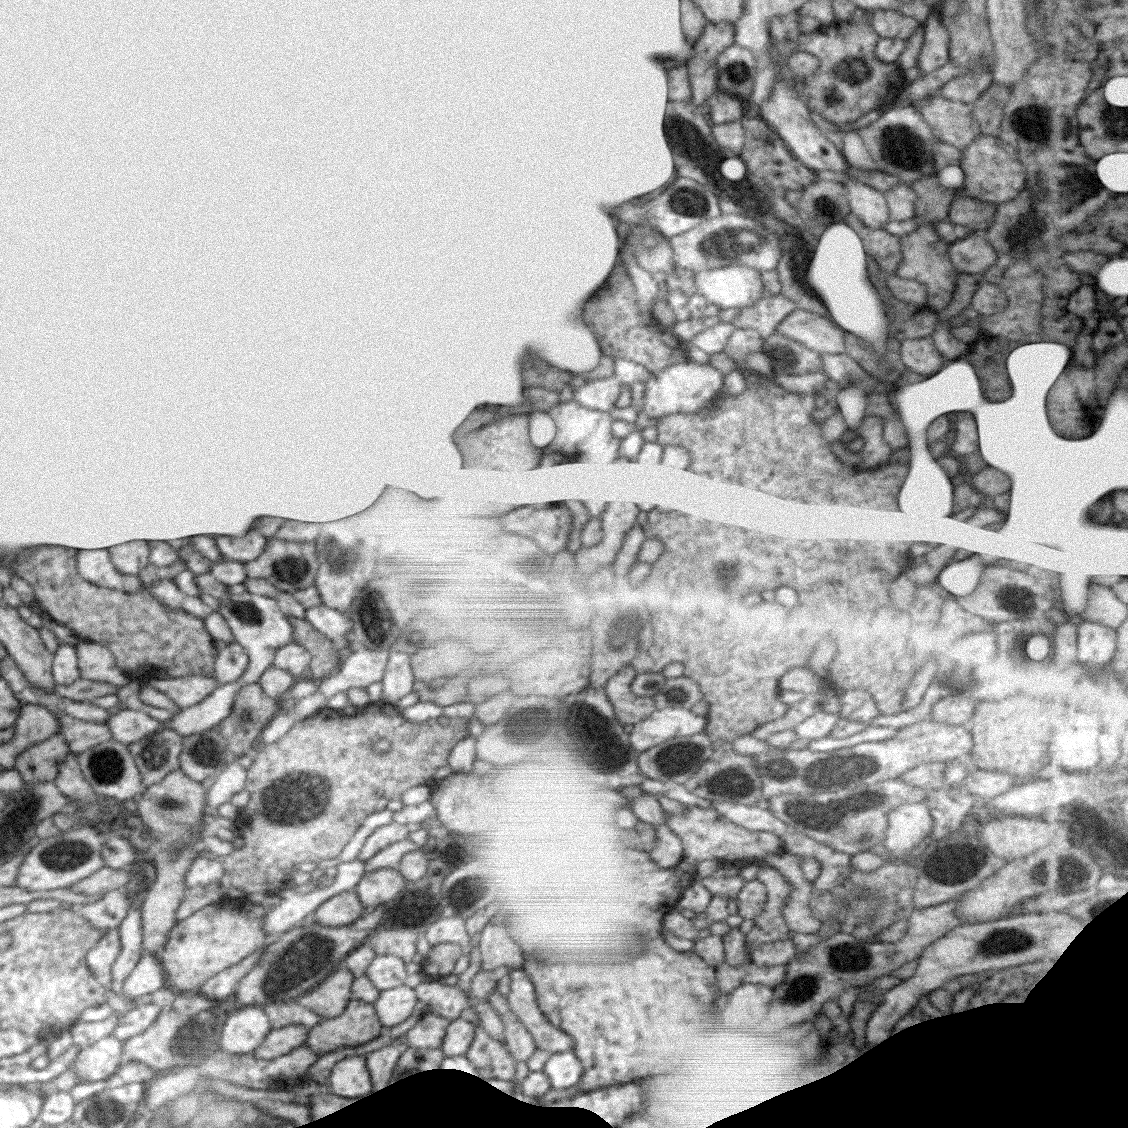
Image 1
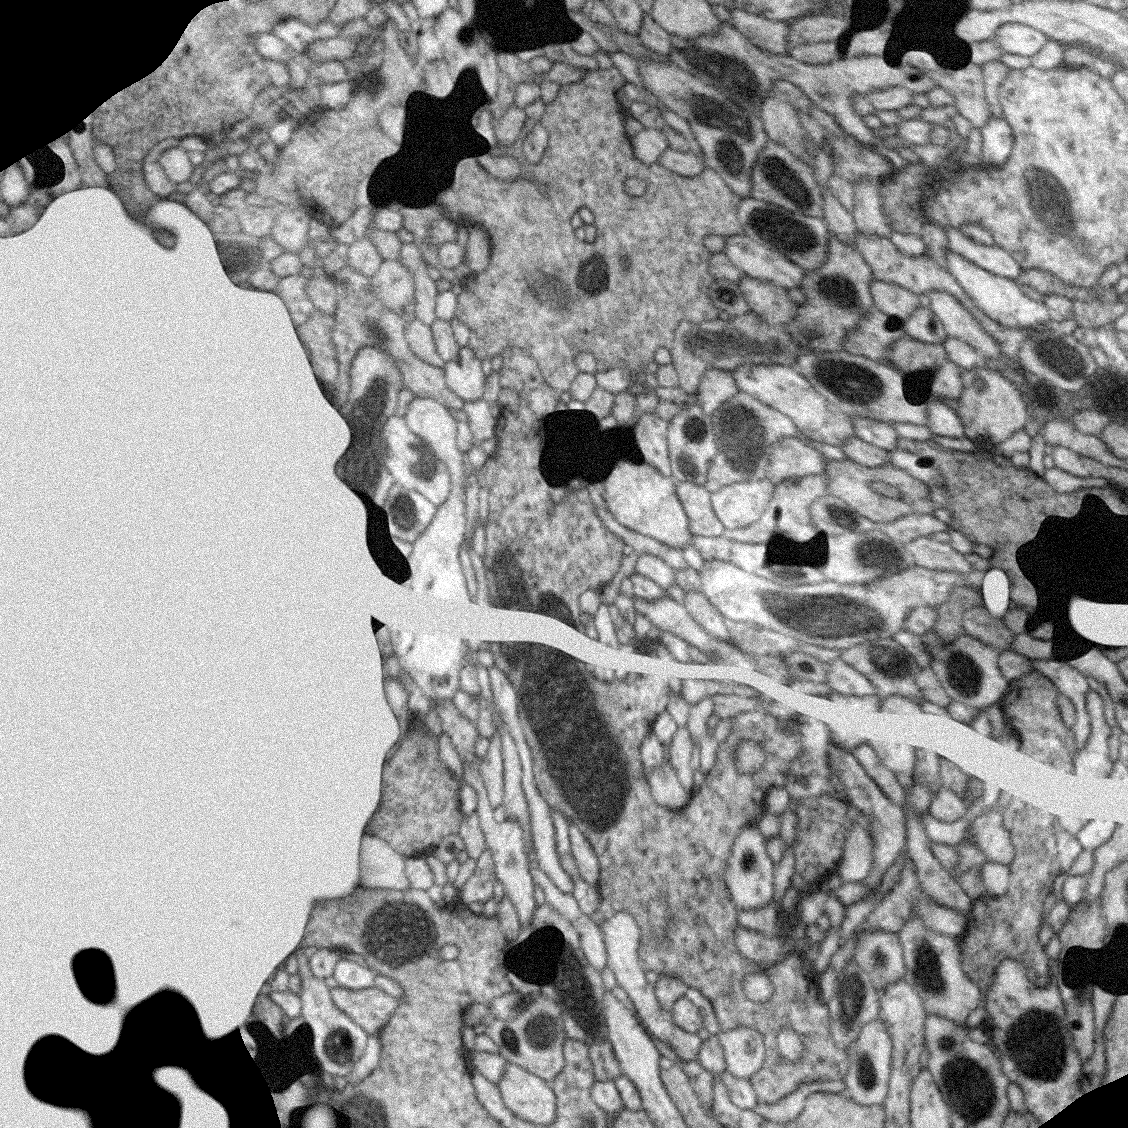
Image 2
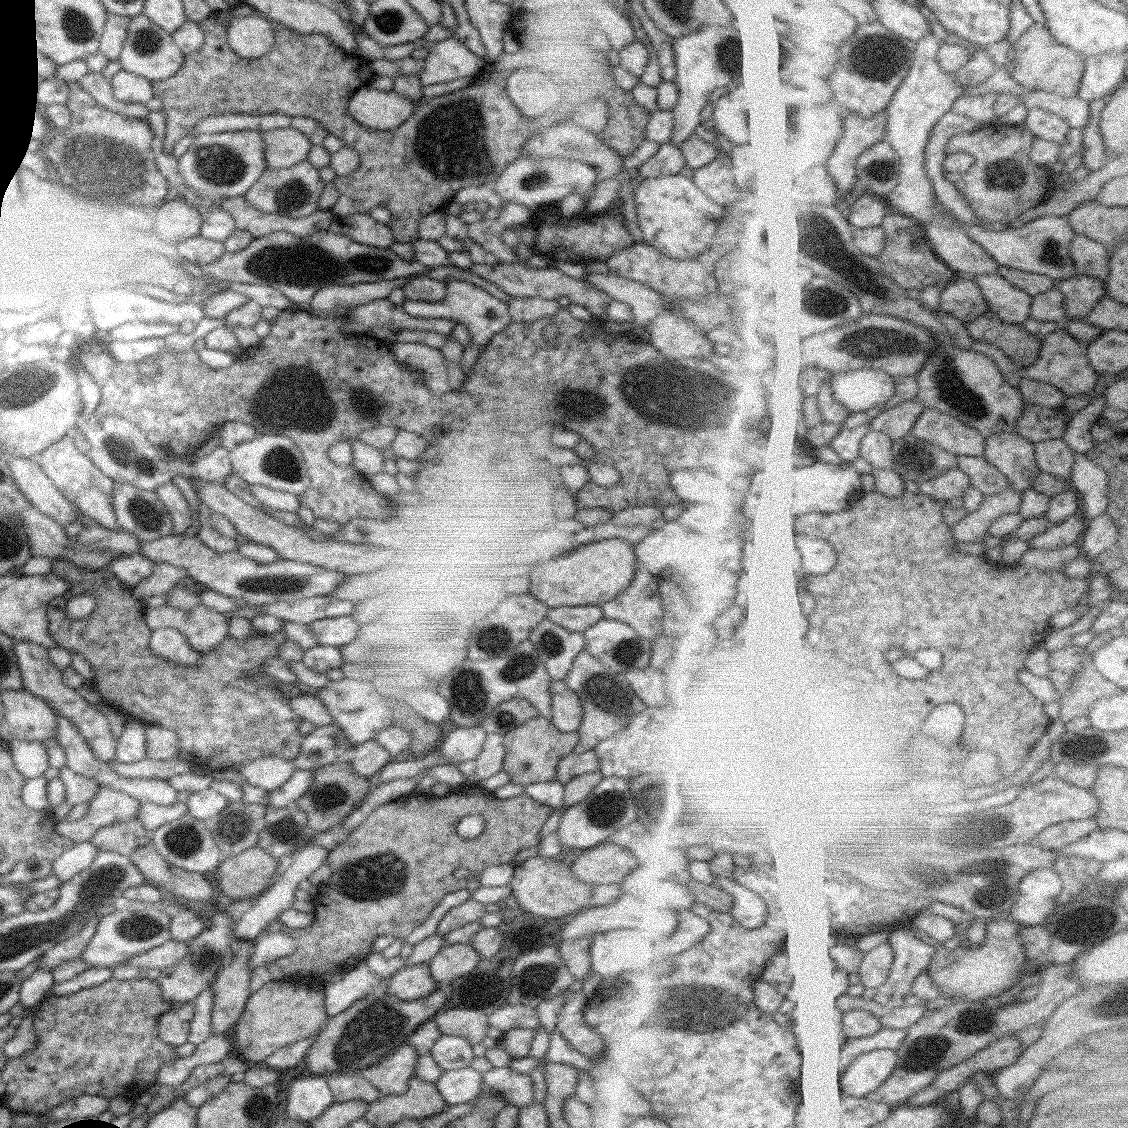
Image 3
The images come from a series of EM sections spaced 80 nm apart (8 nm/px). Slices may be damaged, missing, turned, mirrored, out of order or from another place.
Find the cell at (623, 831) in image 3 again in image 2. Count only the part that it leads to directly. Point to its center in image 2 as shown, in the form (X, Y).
(868, 342)

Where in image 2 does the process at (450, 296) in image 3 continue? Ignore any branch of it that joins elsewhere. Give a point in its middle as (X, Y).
(507, 841)

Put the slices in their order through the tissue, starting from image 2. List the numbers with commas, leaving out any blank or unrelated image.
2, 1, 3

